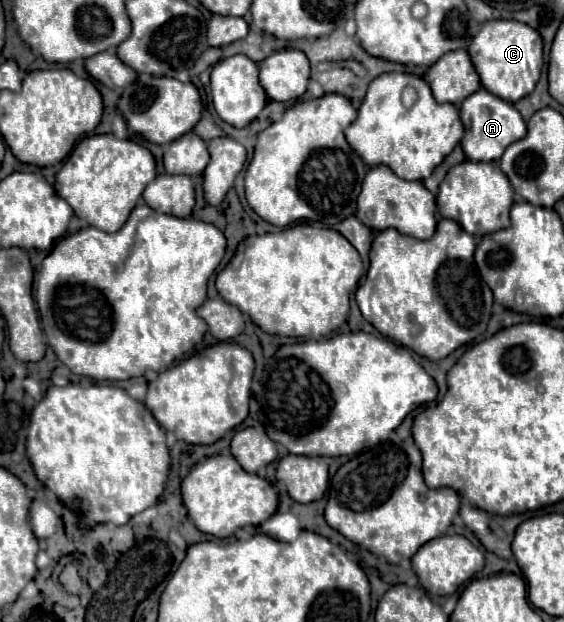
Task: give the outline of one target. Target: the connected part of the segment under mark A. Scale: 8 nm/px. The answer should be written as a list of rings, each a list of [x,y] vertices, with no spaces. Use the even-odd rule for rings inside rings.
[[[478,89],[476,93],[472,93],[472,97],[464,99],[460,117],[464,123],[464,137],[462,137],[460,145],[466,153],[466,159],[470,159],[470,161],[498,161],[500,153],[504,153],[504,149],[512,141],[518,141],[526,133],[526,123],[524,123],[522,115],[516,111],[516,107],[512,103],[488,93],[486,89]]]

